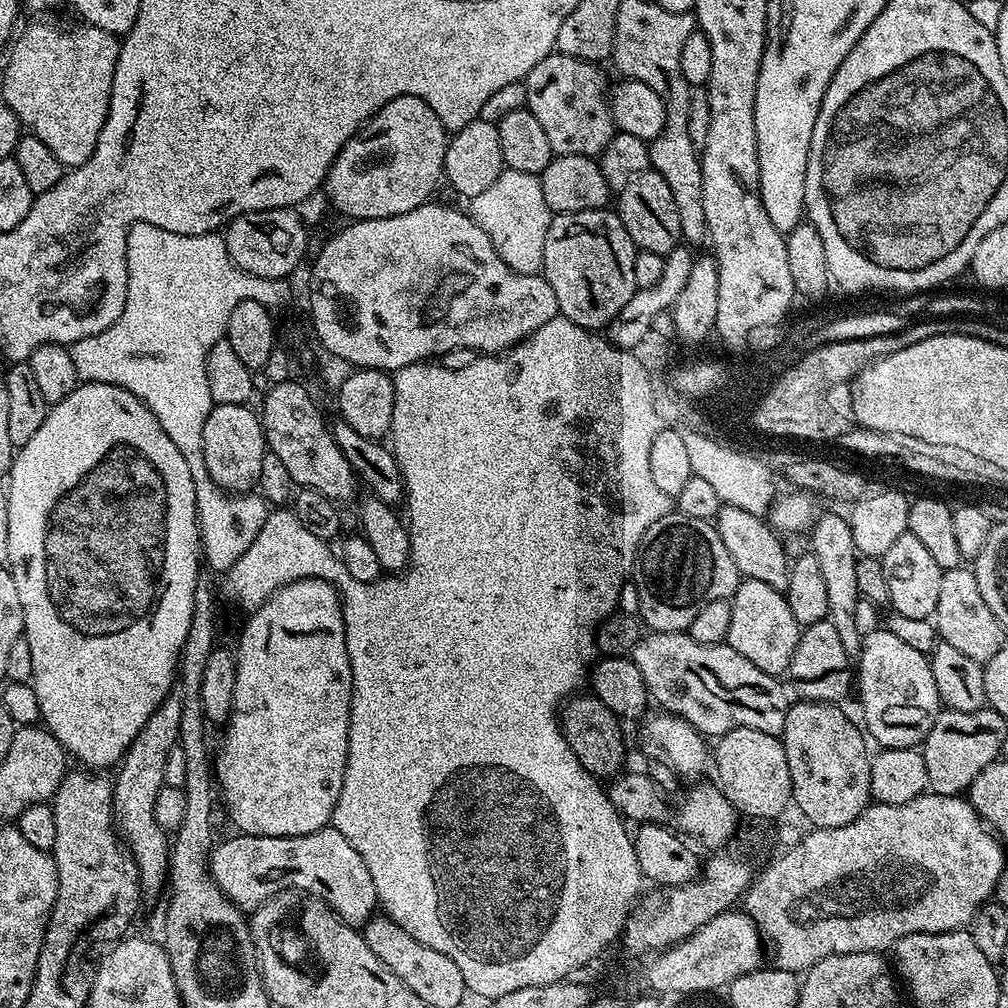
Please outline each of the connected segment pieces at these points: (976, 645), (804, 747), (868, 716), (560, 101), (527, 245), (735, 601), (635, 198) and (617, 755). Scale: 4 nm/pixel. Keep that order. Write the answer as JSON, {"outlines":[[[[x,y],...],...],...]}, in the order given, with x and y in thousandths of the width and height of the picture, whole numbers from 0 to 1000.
{"outlines":[[[[963,563],[938,563],[935,569],[931,588],[931,601],[927,618],[929,630],[934,636],[946,641],[958,653],[966,653],[966,657],[979,659],[998,637],[998,624],[990,613],[986,613],[986,605],[978,601],[974,594],[974,585],[970,585],[970,573]]],[[[791,693],[789,696],[783,697],[782,707],[780,708],[780,720],[776,727],[778,743],[780,744],[780,756],[784,756],[784,776],[786,777],[786,792],[789,801],[794,801],[794,806],[803,813],[806,821],[830,821],[831,819],[839,819],[839,815],[847,815],[847,812],[851,812],[851,808],[855,808],[855,804],[860,802],[865,794],[865,785],[863,784],[863,760],[865,759],[865,750],[861,746],[862,735],[859,733],[858,727],[833,703],[832,697],[816,698],[815,696],[808,696],[807,694]]],[[[877,621],[870,623],[867,629],[859,631],[855,637],[851,656],[851,687],[852,683],[853,702],[857,705],[856,721],[866,735],[870,734],[873,742],[908,742],[916,739],[923,728],[923,720],[927,720],[930,710],[935,705],[922,652],[907,645],[899,637],[894,637]]],[[[549,54],[538,58],[538,62],[534,62],[534,65],[530,65],[530,69],[526,69],[526,73],[520,76],[518,82],[522,85],[523,107],[528,110],[530,117],[534,117],[538,130],[542,132],[542,138],[546,140],[546,149],[551,154],[594,156],[609,134],[607,109],[604,96],[601,94],[605,82],[603,83],[595,67],[598,66],[586,60]]],[[[501,169],[497,175],[490,177],[483,188],[478,188],[478,192],[467,195],[466,202],[469,220],[478,224],[498,260],[502,260],[502,264],[514,272],[533,273],[538,267],[538,244],[542,240],[542,228],[550,213],[542,204],[536,176],[518,173],[514,169]]],[[[735,574],[732,585],[724,593],[724,625],[720,638],[732,645],[736,653],[748,657],[748,661],[760,669],[777,672],[784,661],[784,653],[788,653],[795,626],[796,621],[788,613],[779,588],[768,585],[768,581],[760,581],[760,577]]],[[[646,169],[633,173],[633,177],[621,181],[621,185],[614,188],[613,194],[615,199],[609,202],[610,209],[615,215],[617,224],[621,224],[621,232],[625,232],[627,241],[634,249],[661,255],[669,247],[676,245],[673,204],[657,173]]],[[[568,688],[560,695],[554,713],[565,744],[569,744],[569,752],[573,752],[581,765],[592,772],[607,772],[620,761],[619,726],[615,723],[617,714],[607,707],[601,696],[586,688]]]]}

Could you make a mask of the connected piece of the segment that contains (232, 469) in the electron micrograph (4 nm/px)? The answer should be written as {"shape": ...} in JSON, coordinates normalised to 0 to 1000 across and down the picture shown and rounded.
{"shape":[[[215,401],[200,426],[200,446],[204,446],[204,466],[217,484],[231,490],[246,490],[258,479],[260,454],[264,447],[257,412],[246,401]]]}

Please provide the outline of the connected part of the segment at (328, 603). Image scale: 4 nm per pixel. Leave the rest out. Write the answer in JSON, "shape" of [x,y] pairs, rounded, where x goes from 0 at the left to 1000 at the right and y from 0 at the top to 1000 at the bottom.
{"shape":[[[307,573],[304,575],[293,575],[284,581],[280,581],[257,603],[249,608],[250,611],[242,619],[242,624],[238,627],[238,640],[233,640],[232,650],[234,652],[234,676],[232,677],[232,700],[230,707],[226,710],[222,726],[222,739],[212,746],[212,774],[216,779],[216,794],[222,797],[222,802],[226,805],[226,810],[230,813],[230,817],[235,826],[244,829],[299,829],[308,827],[316,821],[326,820],[329,805],[335,796],[335,788],[339,788],[339,776],[343,768],[343,752],[345,751],[345,717],[347,716],[347,700],[349,699],[349,666],[347,665],[347,649],[343,645],[343,625],[341,624],[341,600],[337,597],[337,588],[332,578],[321,573]]]}

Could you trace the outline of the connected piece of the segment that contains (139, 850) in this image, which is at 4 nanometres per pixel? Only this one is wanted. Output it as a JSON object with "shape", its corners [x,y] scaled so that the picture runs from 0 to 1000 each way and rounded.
{"shape":[[[168,688],[157,700],[157,704],[149,708],[143,723],[123,747],[123,752],[117,759],[119,767],[113,770],[111,811],[115,813],[115,823],[119,832],[123,834],[131,854],[137,859],[140,882],[151,889],[157,888],[162,881],[164,884],[165,874],[169,869],[169,829],[155,814],[155,793],[157,784],[164,780],[165,752],[169,752],[169,744],[177,741],[177,720],[180,716],[181,696],[178,689]]]}

